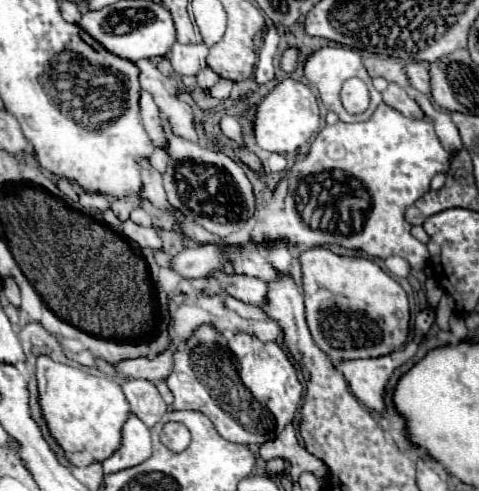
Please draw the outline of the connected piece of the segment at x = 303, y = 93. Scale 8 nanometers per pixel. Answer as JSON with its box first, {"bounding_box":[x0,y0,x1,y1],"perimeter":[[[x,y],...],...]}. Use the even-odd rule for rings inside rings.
{"bounding_box":[253,79,319,153],"perimeter":[[[283,79],[257,105],[253,133],[255,133],[255,143],[265,151],[291,153],[299,149],[303,143],[307,143],[309,137],[317,133],[317,129],[319,129],[317,99],[311,93],[311,89],[297,79]]]}

